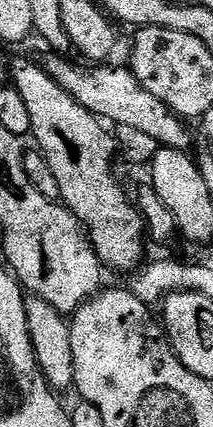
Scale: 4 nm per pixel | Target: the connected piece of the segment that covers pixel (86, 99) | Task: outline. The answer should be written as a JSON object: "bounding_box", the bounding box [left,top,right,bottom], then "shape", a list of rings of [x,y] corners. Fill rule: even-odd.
{"bounding_box":[45,54,191,149],"shape":[[[51,54],[45,61],[47,73],[54,78],[57,86],[64,88],[73,99],[85,110],[89,110],[93,115],[118,126],[134,126],[137,130],[142,130],[153,138],[164,148],[182,148],[190,149],[191,136],[187,133],[187,128],[182,119],[171,111],[161,98],[153,98],[149,90],[131,73],[130,67],[107,68],[111,66],[84,66],[82,63],[74,64],[73,61],[67,60],[66,55]]]}

